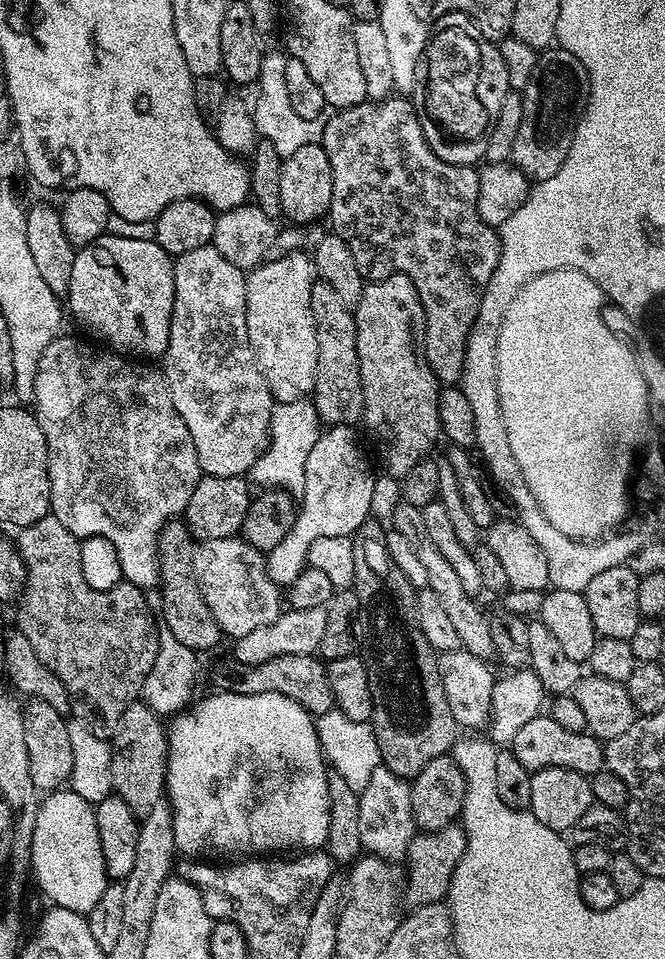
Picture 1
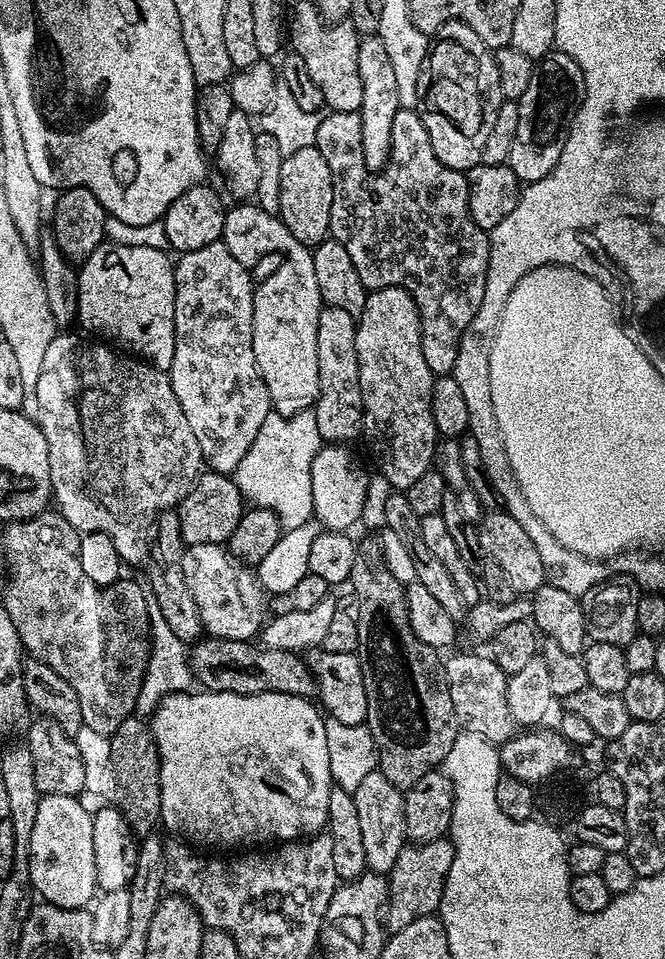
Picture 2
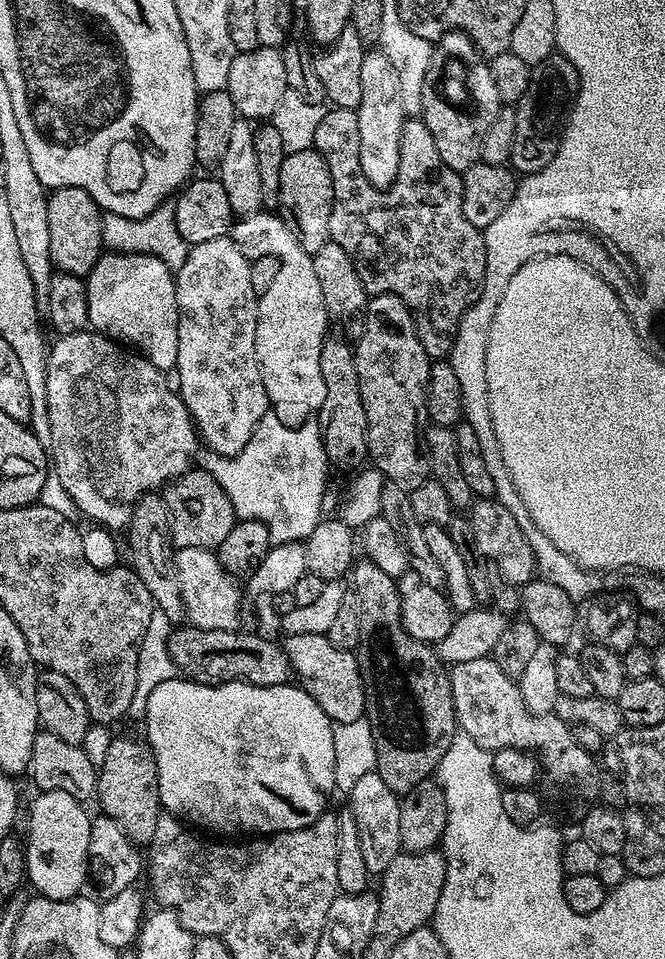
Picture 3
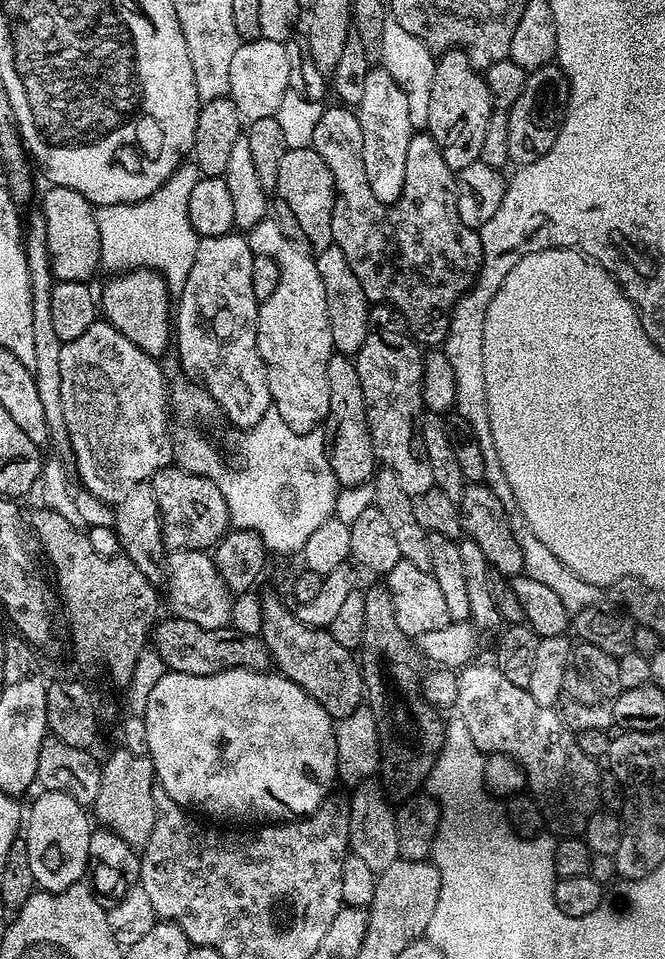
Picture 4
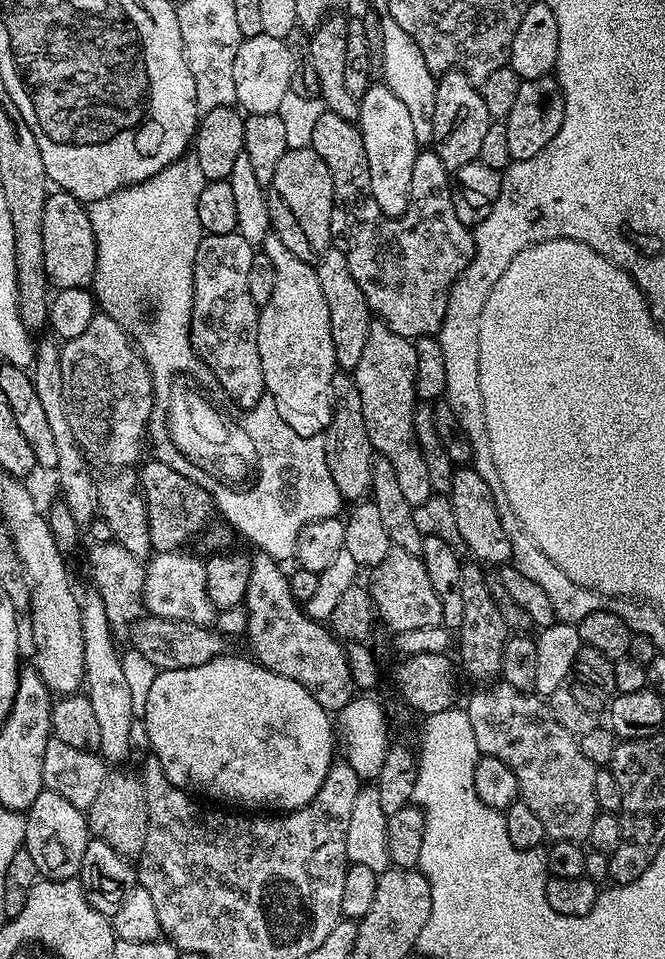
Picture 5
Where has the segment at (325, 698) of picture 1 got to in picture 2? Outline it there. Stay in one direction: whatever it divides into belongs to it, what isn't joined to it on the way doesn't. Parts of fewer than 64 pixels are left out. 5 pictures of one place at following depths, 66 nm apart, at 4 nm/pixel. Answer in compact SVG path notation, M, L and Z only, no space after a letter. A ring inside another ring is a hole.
M208 636L191 645L188 653L188 664L192 668L195 683L201 689L210 692L233 692L234 694L273 692L274 694L294 694L305 698L312 698L317 695L314 674L308 669L307 659L299 652L274 650L247 640L223 640L217 636Z

